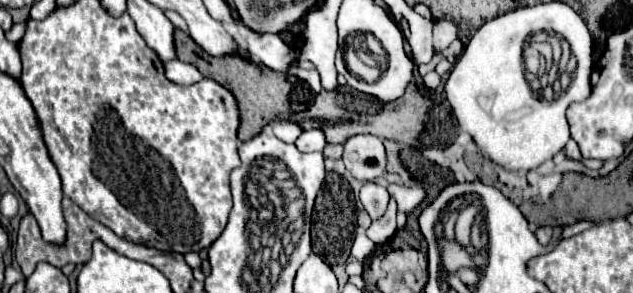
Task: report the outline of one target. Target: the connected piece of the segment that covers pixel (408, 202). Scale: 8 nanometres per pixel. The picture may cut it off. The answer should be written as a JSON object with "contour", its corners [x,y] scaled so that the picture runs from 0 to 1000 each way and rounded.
{"contour":[[[618,628],[611,648],[627,683],[630,724],[640,724],[640,730],[656,717],[665,696],[665,683],[671,676],[671,648],[665,635],[627,635],[627,628]]]}

